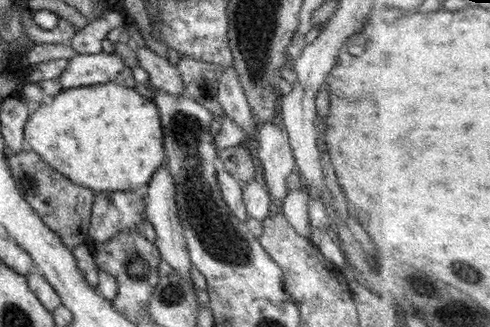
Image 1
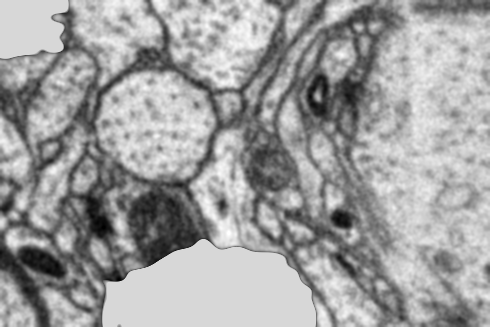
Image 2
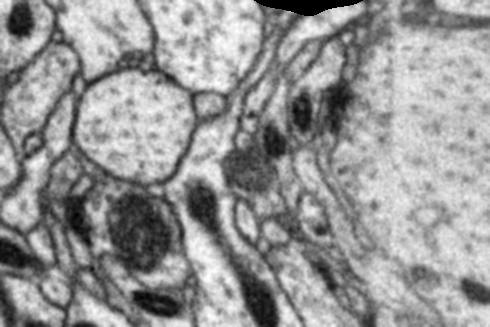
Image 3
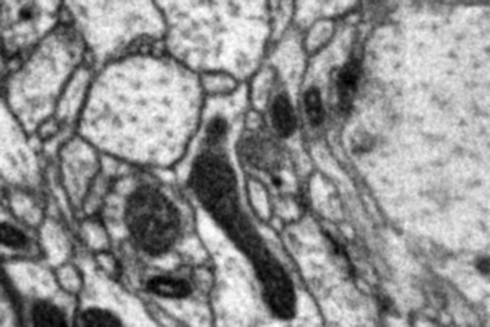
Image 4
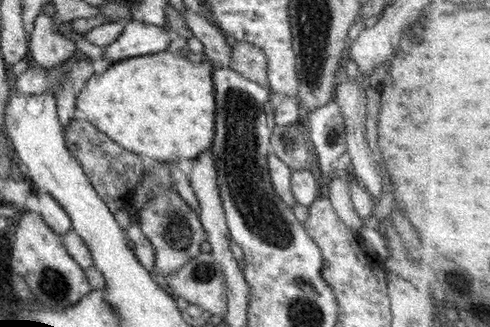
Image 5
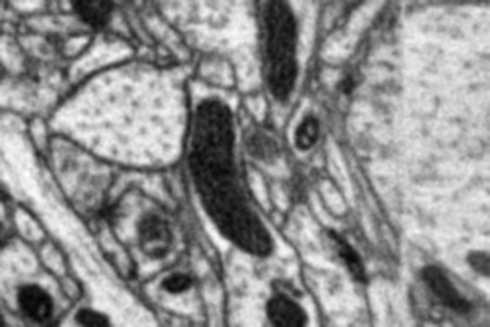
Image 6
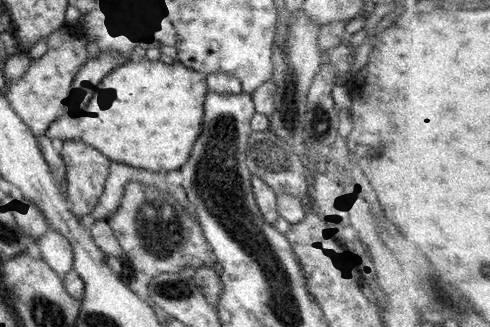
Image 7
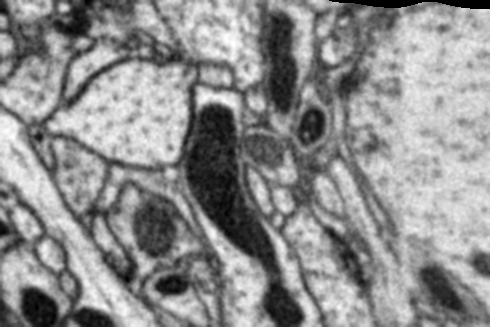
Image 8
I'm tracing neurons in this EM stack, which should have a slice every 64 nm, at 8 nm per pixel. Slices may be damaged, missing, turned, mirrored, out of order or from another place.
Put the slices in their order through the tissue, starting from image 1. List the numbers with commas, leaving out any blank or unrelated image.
1, 5, 6, 8, 7, 4, 3, 2

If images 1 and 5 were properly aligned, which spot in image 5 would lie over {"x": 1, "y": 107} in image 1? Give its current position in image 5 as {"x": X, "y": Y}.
{"x": 55, "y": 70}

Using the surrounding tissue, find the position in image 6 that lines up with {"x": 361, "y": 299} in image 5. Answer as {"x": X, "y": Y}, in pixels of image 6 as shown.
{"x": 341, "y": 299}

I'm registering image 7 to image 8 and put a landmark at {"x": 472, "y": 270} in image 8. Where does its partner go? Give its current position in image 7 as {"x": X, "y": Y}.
{"x": 477, "y": 277}

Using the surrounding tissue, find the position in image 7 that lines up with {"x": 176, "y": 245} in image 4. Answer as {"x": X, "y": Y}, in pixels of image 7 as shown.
{"x": 181, "y": 249}

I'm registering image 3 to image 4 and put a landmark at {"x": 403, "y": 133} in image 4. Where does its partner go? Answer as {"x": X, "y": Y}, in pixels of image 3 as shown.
{"x": 392, "y": 155}

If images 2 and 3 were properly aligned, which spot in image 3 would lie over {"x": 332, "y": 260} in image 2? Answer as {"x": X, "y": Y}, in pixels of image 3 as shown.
{"x": 307, "y": 268}

